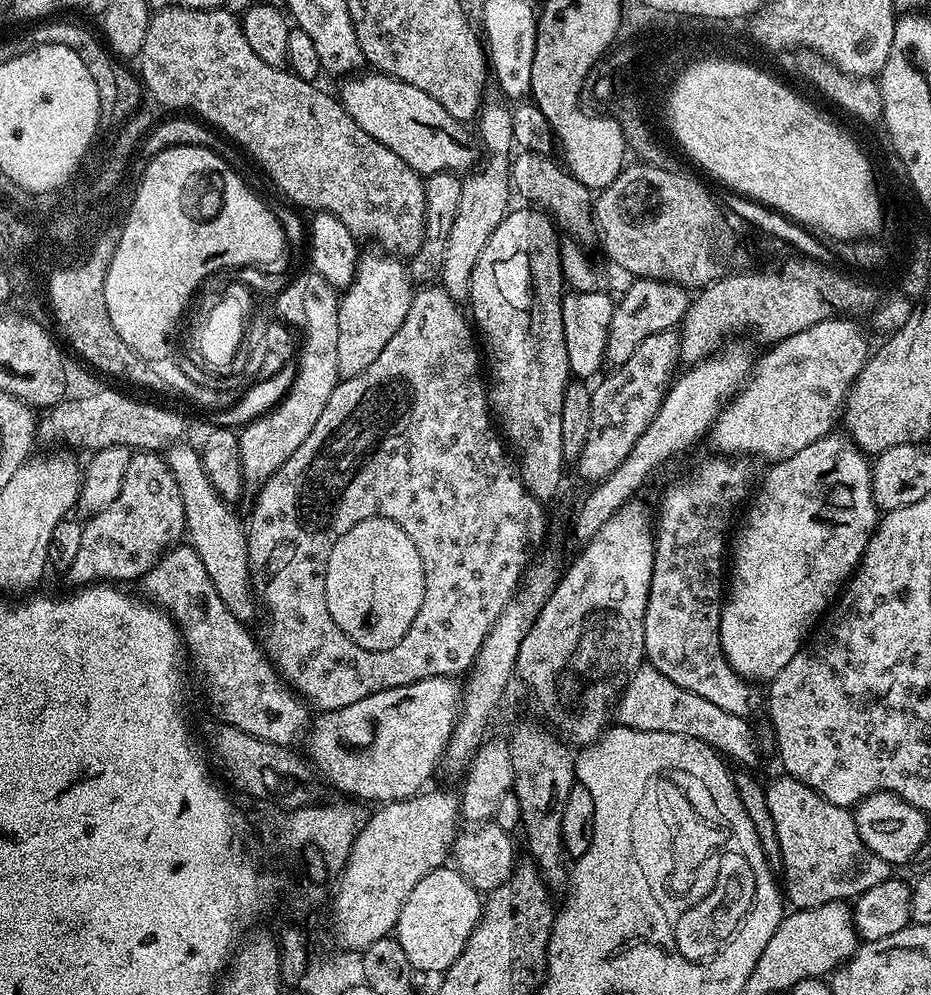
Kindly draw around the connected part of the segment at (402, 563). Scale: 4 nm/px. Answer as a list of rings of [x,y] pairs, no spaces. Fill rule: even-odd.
[[[371,516],[359,520],[346,534],[338,538],[327,558],[324,585],[331,618],[351,637],[353,645],[371,652],[385,652],[400,644],[417,617],[422,599],[425,598],[425,571],[422,570],[418,548],[406,536],[406,532],[389,519]]]

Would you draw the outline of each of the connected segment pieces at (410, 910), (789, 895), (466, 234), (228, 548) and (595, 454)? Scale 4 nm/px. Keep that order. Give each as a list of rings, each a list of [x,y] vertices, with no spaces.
[[[455,867],[436,868],[403,900],[394,929],[394,938],[402,946],[402,954],[417,973],[442,974],[462,954],[474,926],[480,921],[481,893],[476,891]]]
[[[780,774],[764,793],[778,832],[784,875],[782,892],[793,909],[817,908],[839,900],[848,902],[870,890],[870,886],[890,879],[889,864],[864,847],[855,815],[849,809],[826,802],[813,788],[787,774]]]
[[[488,98],[480,105],[474,127],[480,131],[478,144],[482,149],[482,159],[461,179],[458,210],[455,211],[454,222],[451,223],[450,234],[446,237],[445,254],[442,255],[438,284],[446,290],[446,294],[450,294],[450,298],[457,302],[468,300],[474,262],[478,260],[478,254],[482,253],[486,242],[490,241],[490,236],[498,228],[498,224],[510,211],[508,165],[514,155],[514,141],[512,108],[507,103],[504,104]]]
[[[177,442],[168,445],[166,459],[182,494],[187,543],[191,544],[198,558],[202,558],[202,566],[206,566],[206,574],[210,574],[210,582],[214,582],[218,598],[222,598],[222,602],[240,620],[251,621],[256,608],[258,612],[258,601],[252,590],[252,572],[248,568],[248,533],[245,525],[232,513],[233,505],[221,499],[214,490],[199,451],[196,453],[188,442]]]
[[[675,331],[650,334],[622,366],[612,368],[609,376],[592,388],[590,402],[590,432],[586,434],[586,446],[578,461],[580,472],[591,482],[606,479],[627,458],[634,442],[650,426],[658,414],[660,403],[668,393],[668,385],[674,379],[676,364],[680,359],[680,337]]]

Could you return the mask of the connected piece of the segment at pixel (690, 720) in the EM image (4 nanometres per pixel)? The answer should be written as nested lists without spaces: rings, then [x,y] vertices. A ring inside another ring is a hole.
[[[651,666],[637,668],[628,679],[628,685],[614,705],[614,720],[619,727],[634,731],[664,731],[701,740],[733,765],[740,764],[736,766],[748,766],[744,764],[752,764],[758,757],[758,738],[752,734],[745,717],[735,716],[714,706],[714,702],[694,694],[694,690],[674,686],[670,678],[658,674],[658,670]]]

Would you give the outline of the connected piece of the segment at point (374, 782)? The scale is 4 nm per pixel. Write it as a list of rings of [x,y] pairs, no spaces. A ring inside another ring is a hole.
[[[451,676],[426,678],[370,694],[370,698],[362,698],[362,702],[342,706],[333,712],[320,712],[308,729],[307,759],[331,787],[333,784],[338,791],[348,795],[345,797],[355,798],[360,802],[376,800],[375,803],[381,805],[416,795],[427,785],[424,783],[431,778],[436,764],[438,768],[441,763],[448,739],[456,725],[456,713],[460,711],[462,699],[461,685],[456,683]]]

